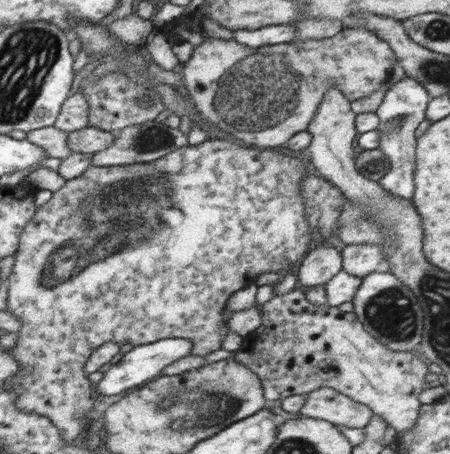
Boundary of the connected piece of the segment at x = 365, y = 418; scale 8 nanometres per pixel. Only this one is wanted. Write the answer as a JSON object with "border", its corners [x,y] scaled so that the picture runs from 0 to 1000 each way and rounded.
{"border":[[[733,852],[687,863],[664,907],[676,919],[724,925],[749,941],[773,943],[809,943],[831,916],[820,894]]]}

